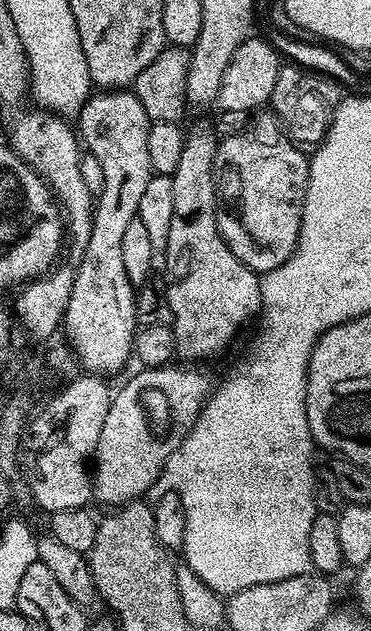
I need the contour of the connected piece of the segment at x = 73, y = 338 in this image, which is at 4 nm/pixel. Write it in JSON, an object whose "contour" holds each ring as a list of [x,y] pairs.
{"contour":[[[105,89],[100,93],[90,94],[89,100],[83,105],[81,114],[79,116],[79,139],[83,144],[84,150],[95,157],[95,161],[99,161],[99,166],[103,168],[103,189],[101,194],[96,196],[95,206],[91,212],[91,218],[93,224],[91,225],[91,233],[89,234],[89,240],[87,241],[87,249],[83,253],[81,263],[77,266],[77,276],[73,282],[73,288],[71,289],[71,297],[67,301],[67,309],[65,310],[65,318],[63,320],[63,335],[67,338],[68,346],[72,347],[73,352],[77,354],[78,364],[86,372],[92,373],[98,377],[110,377],[121,366],[124,365],[128,359],[131,359],[133,355],[133,337],[137,333],[138,321],[137,321],[137,297],[135,294],[135,285],[127,277],[127,273],[123,269],[123,236],[127,234],[127,225],[131,225],[131,221],[137,219],[137,210],[139,209],[139,201],[143,198],[143,192],[147,189],[147,181],[151,181],[151,177],[154,175],[151,169],[151,156],[147,153],[147,133],[149,132],[150,119],[147,117],[147,113],[143,113],[143,105],[139,105],[139,97],[135,97],[132,90],[129,89]]]}

